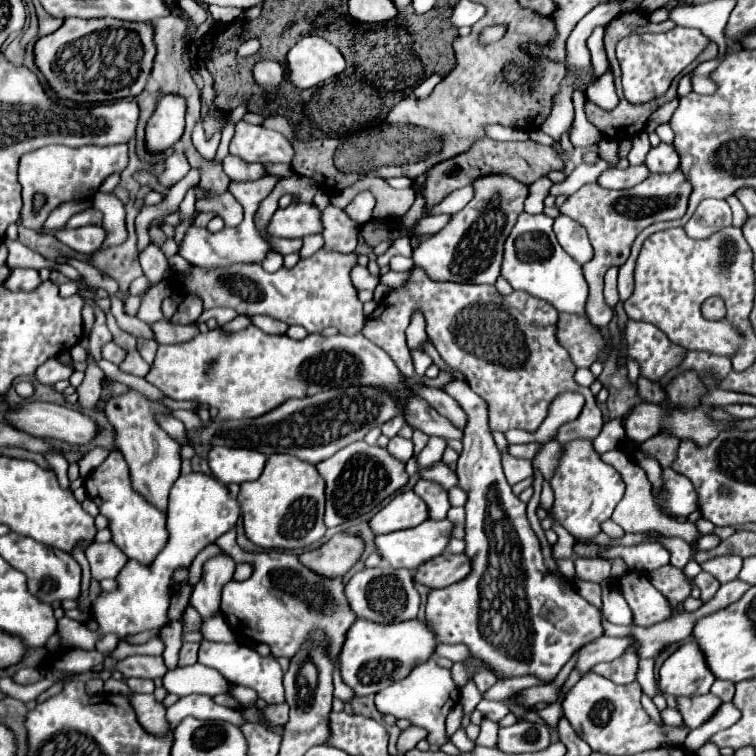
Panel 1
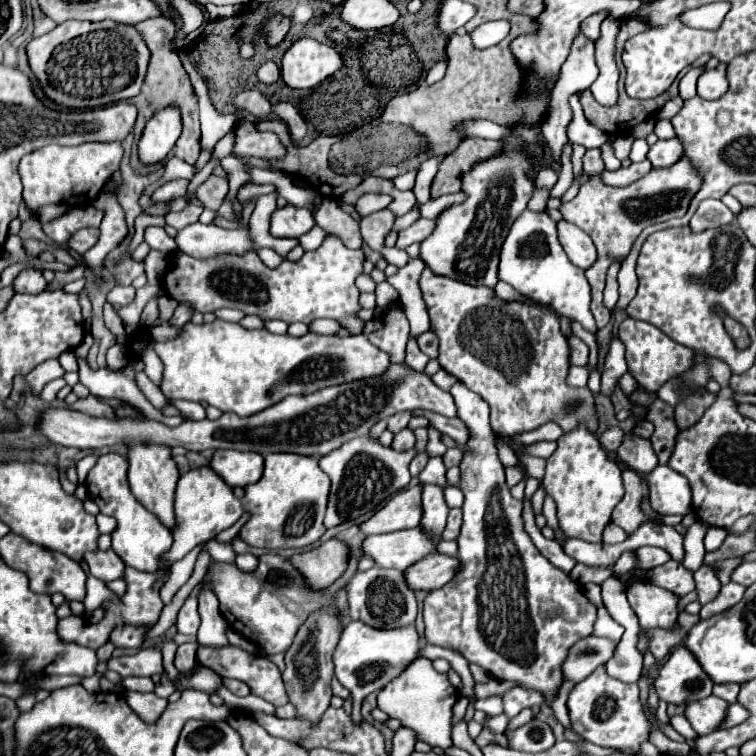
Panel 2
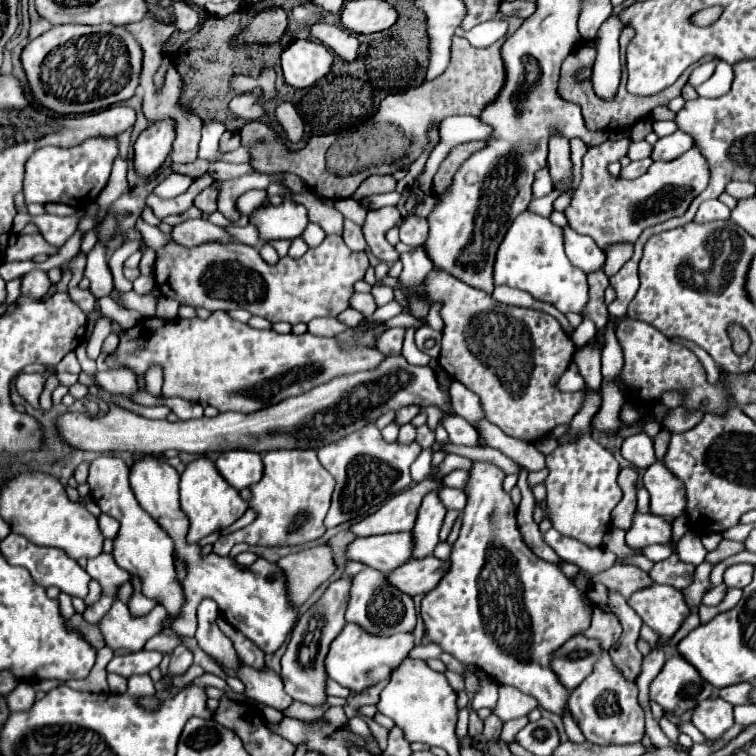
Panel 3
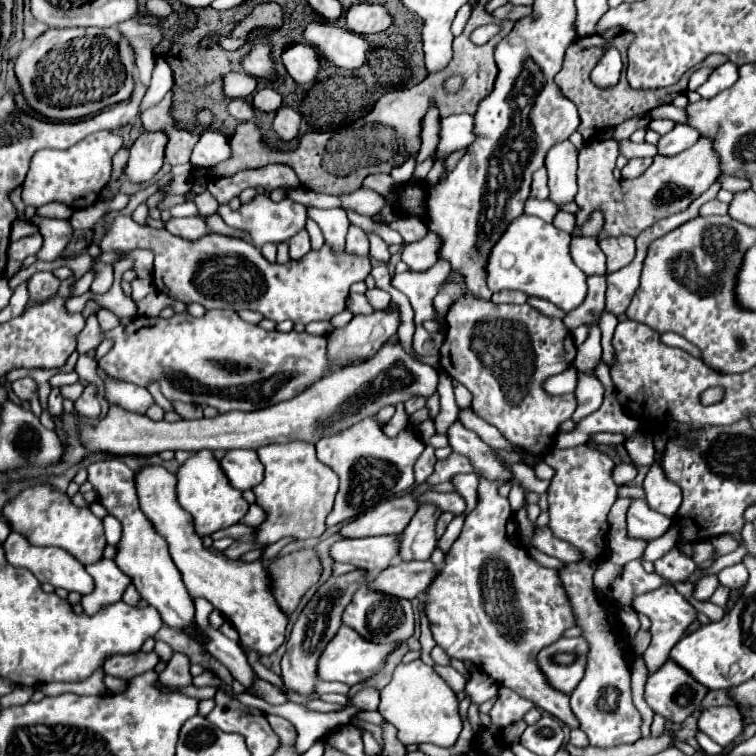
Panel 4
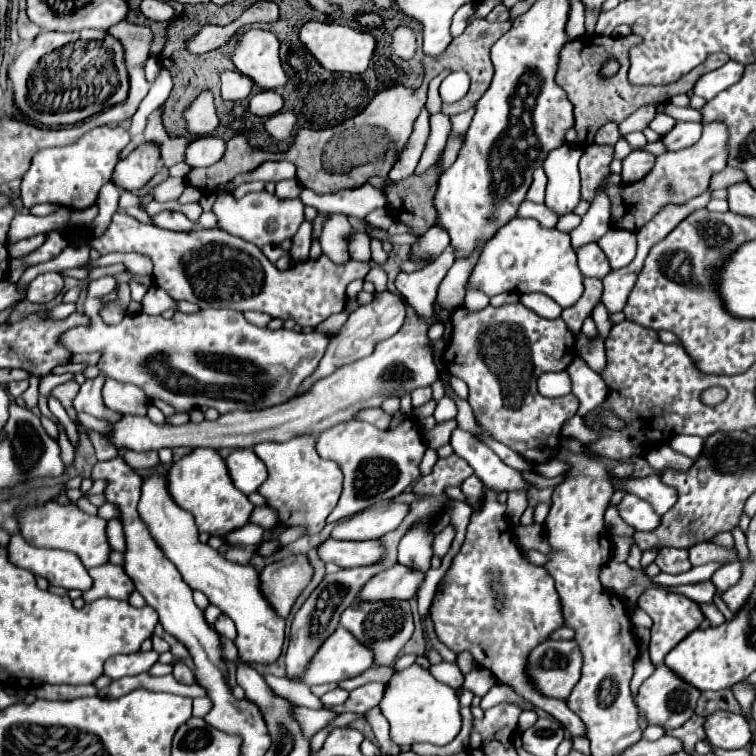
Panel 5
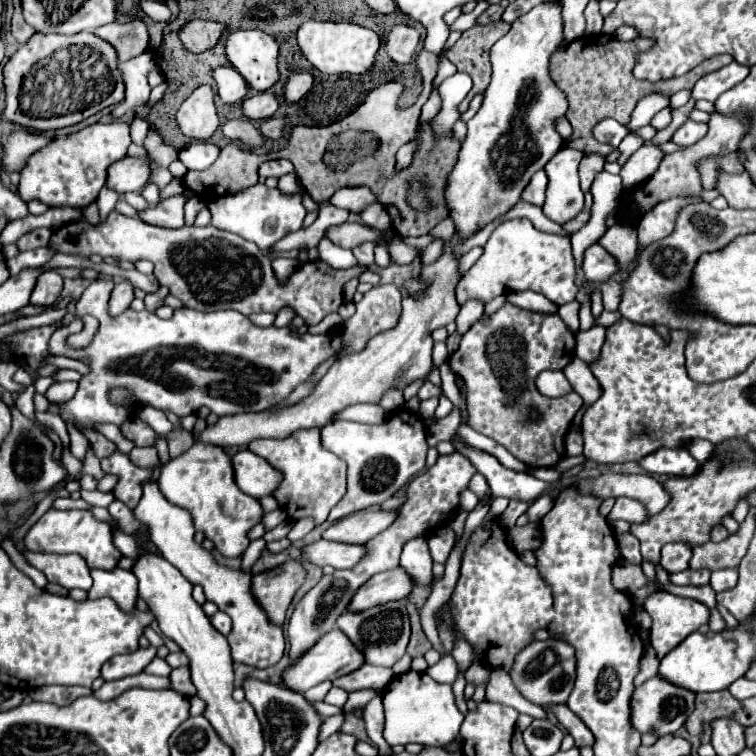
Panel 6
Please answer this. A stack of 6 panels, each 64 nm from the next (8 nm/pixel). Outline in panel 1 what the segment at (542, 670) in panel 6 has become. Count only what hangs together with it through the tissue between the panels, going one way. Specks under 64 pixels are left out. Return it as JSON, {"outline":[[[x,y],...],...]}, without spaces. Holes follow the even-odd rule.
{"outline":[[[600,636],[588,644],[584,644],[578,650],[578,658],[576,658],[576,670],[580,674],[588,674],[596,664],[600,662],[610,662],[616,660],[630,644],[634,644],[638,648],[636,638],[624,636],[624,638],[610,638],[610,636]]]}

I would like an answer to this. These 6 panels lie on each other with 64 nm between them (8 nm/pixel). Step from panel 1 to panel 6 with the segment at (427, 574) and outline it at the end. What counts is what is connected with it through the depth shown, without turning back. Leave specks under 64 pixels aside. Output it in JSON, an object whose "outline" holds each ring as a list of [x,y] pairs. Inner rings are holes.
{"outline":[[[402,568],[376,574],[352,596],[346,612],[364,612],[366,608],[380,606],[390,600],[400,600],[408,596],[412,588],[412,578]]]}

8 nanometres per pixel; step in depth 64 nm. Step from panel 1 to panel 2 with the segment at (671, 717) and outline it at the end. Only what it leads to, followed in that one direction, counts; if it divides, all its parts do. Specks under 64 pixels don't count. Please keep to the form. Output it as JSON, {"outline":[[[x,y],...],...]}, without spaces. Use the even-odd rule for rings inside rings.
{"outline":[[[672,716],[670,718],[670,724],[672,724],[672,728],[676,730],[676,732],[680,732],[686,740],[696,740],[698,738],[698,734],[694,732],[694,728],[688,724],[688,720],[684,720],[684,716]]]}

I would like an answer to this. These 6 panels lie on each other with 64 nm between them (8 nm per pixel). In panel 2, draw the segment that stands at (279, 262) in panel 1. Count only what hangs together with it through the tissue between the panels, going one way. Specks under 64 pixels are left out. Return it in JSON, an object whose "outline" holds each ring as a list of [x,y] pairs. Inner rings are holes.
{"outline":[[[262,248],[257,250],[258,256],[269,268],[276,268],[279,266],[283,258],[270,248]]]}

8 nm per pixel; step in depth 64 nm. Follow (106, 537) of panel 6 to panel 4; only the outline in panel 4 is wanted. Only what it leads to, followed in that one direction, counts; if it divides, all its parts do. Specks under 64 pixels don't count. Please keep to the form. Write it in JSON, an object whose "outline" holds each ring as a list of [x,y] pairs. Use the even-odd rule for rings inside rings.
{"outline":[[[34,486],[24,490],[4,506],[4,516],[12,524],[12,530],[20,532],[30,544],[64,548],[84,566],[94,564],[104,554],[106,538],[102,520],[96,518],[88,508],[76,508],[64,492],[58,492],[50,486]]]}

